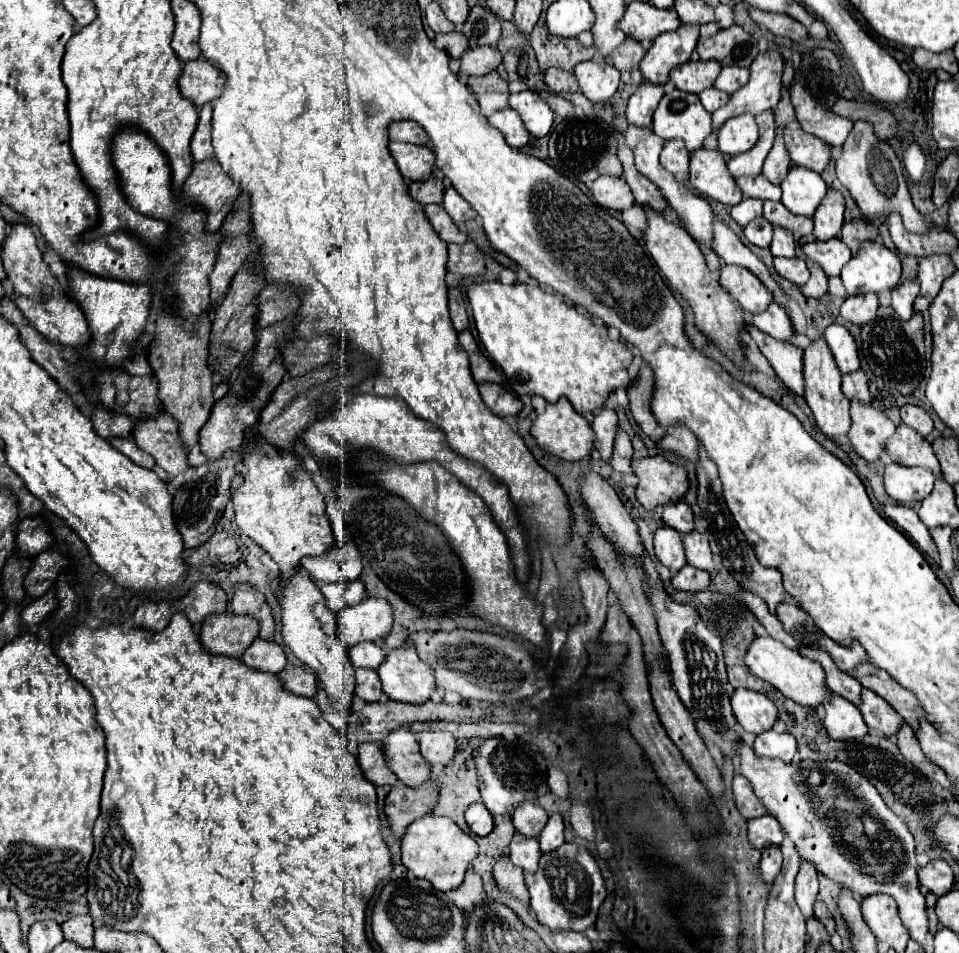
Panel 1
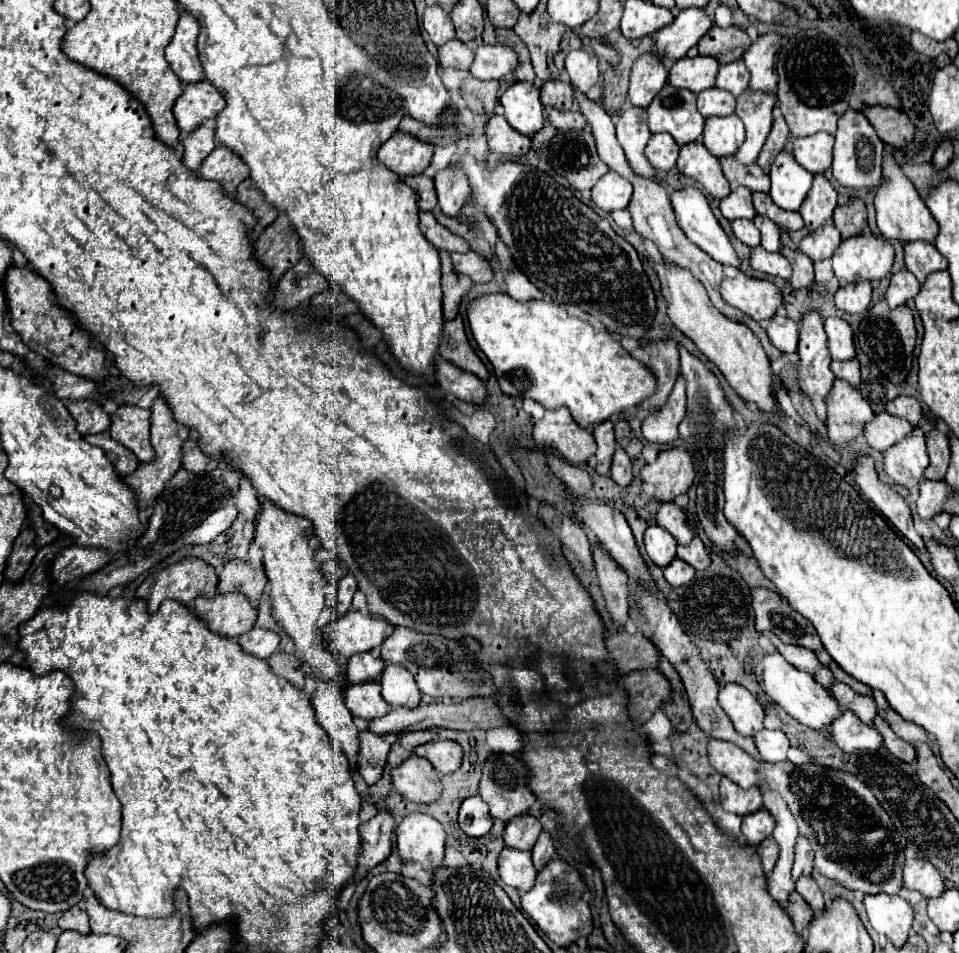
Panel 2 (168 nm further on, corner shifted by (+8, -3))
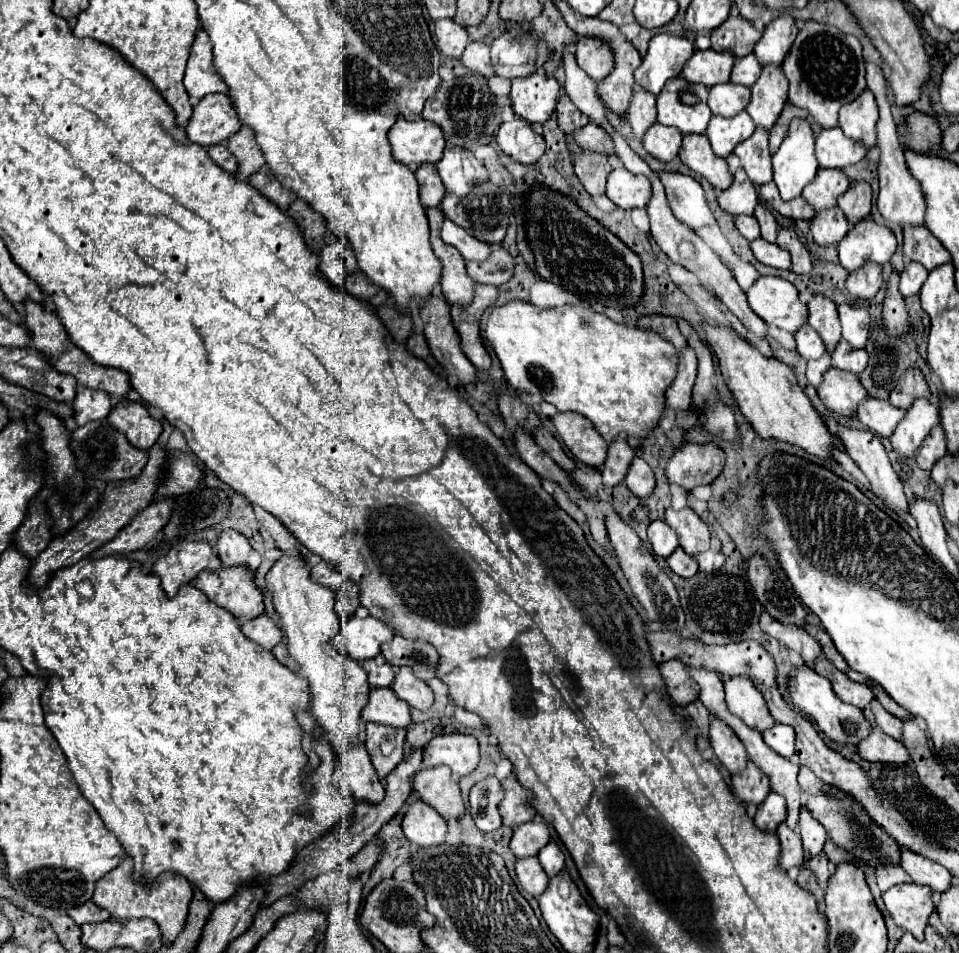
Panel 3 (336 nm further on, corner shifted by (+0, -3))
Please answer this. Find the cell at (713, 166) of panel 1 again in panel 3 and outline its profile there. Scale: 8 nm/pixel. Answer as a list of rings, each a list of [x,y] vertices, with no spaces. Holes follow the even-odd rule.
[[[700,134],[684,136],[682,148],[680,148],[680,160],[690,170],[704,176],[716,190],[726,190],[732,186],[734,176],[730,174],[726,160],[712,152],[706,136],[700,136]]]

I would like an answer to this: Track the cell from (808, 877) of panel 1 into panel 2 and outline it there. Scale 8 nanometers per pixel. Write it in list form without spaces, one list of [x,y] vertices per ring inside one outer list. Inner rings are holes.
[[[798,836],[796,840],[796,858],[794,858],[794,868],[792,868],[792,878],[798,880],[800,876],[808,876],[814,870],[814,852],[806,836]]]

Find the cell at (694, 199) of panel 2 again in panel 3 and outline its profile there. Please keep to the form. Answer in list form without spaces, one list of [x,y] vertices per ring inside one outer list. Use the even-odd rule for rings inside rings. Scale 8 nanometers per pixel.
[[[662,172],[660,180],[666,188],[668,204],[682,224],[696,232],[714,224],[714,212],[708,208],[704,190],[692,176]]]

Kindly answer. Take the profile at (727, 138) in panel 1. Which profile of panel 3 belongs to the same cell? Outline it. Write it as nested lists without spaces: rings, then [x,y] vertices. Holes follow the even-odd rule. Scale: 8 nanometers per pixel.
[[[742,110],[740,114],[736,114],[734,118],[724,118],[724,116],[714,116],[708,124],[706,136],[712,144],[712,150],[720,156],[726,158],[736,144],[744,142],[748,136],[752,136],[754,132],[754,124],[748,116],[746,110]]]

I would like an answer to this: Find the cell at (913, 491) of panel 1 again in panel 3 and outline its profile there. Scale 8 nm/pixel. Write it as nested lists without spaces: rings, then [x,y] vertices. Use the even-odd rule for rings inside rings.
[[[914,400],[912,408],[906,412],[906,418],[896,426],[890,436],[892,448],[904,458],[916,458],[920,444],[924,444],[928,432],[940,424],[940,414],[934,402]]]

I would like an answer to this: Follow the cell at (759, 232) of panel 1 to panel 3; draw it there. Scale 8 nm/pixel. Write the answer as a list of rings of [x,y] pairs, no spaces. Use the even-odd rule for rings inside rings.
[[[736,216],[736,228],[750,242],[756,240],[756,238],[760,238],[760,228],[758,228],[754,216]]]

